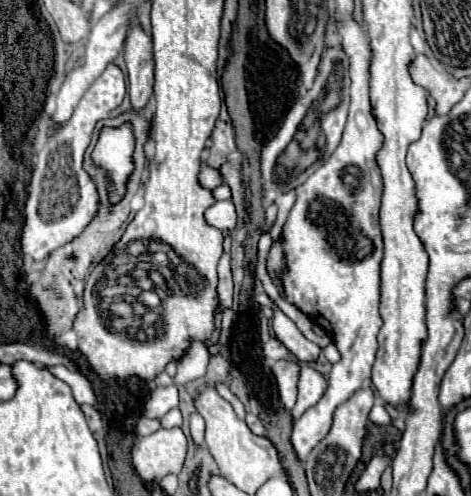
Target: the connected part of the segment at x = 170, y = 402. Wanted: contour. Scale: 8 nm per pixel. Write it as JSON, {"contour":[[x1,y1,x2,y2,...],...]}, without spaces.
{"contour":[[166,386,158,388,152,392,152,396,144,404,144,414,148,418,162,418,168,410,178,406,178,388,176,386]]}

